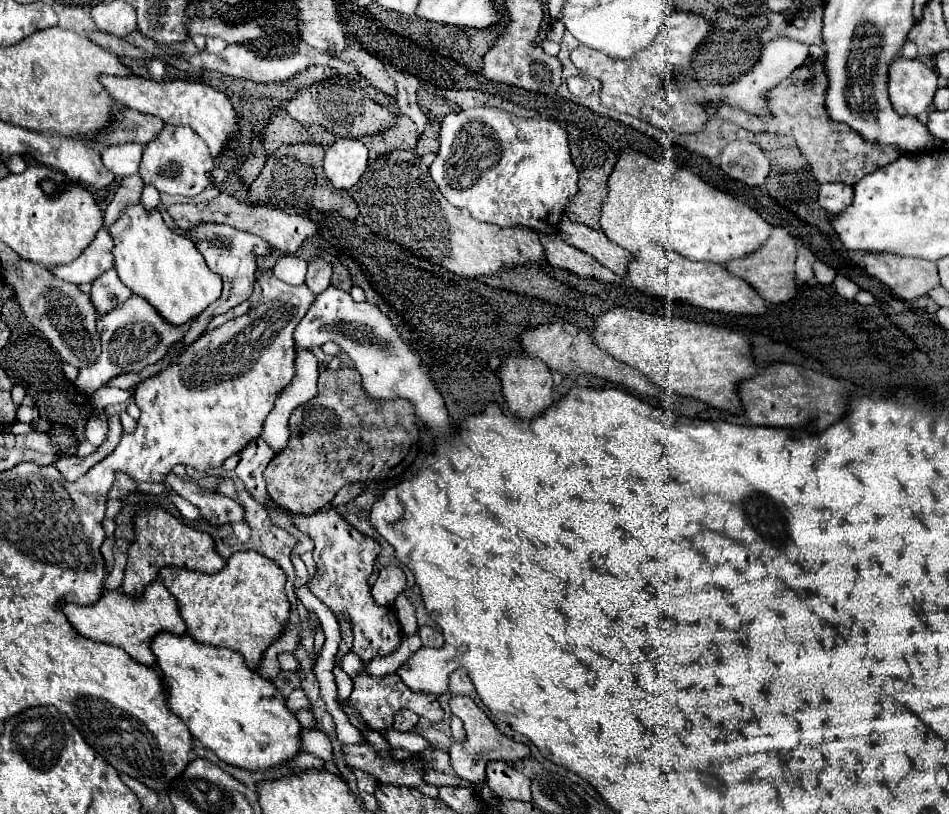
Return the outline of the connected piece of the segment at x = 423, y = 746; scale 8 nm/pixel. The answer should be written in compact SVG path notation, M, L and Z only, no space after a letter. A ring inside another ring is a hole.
M388 728L384 736L388 738L388 742L390 742L392 748L408 750L408 752L412 752L414 756L416 756L416 754L422 754L422 752L426 752L426 750L434 750L432 744L430 744L426 738L422 738L420 734L416 734L416 732L408 732L408 734L406 734L406 732L398 732L398 730L394 730L394 728Z

